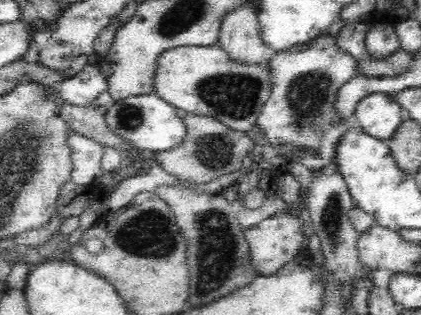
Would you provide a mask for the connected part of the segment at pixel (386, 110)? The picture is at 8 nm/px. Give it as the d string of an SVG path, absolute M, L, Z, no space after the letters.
M372 92L358 100L354 114L367 135L386 141L393 136L402 122L400 112L402 108L395 95Z

